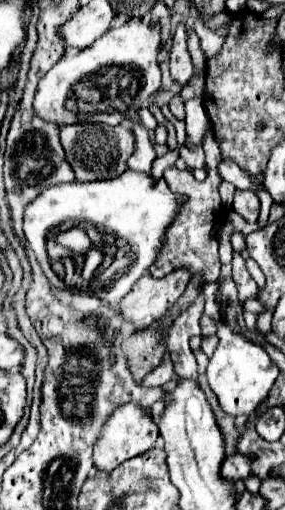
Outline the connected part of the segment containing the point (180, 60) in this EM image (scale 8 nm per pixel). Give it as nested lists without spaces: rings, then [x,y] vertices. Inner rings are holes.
[[[177,26],[173,38],[169,40],[169,70],[171,78],[183,88],[193,76],[193,64],[185,48],[185,26]]]

